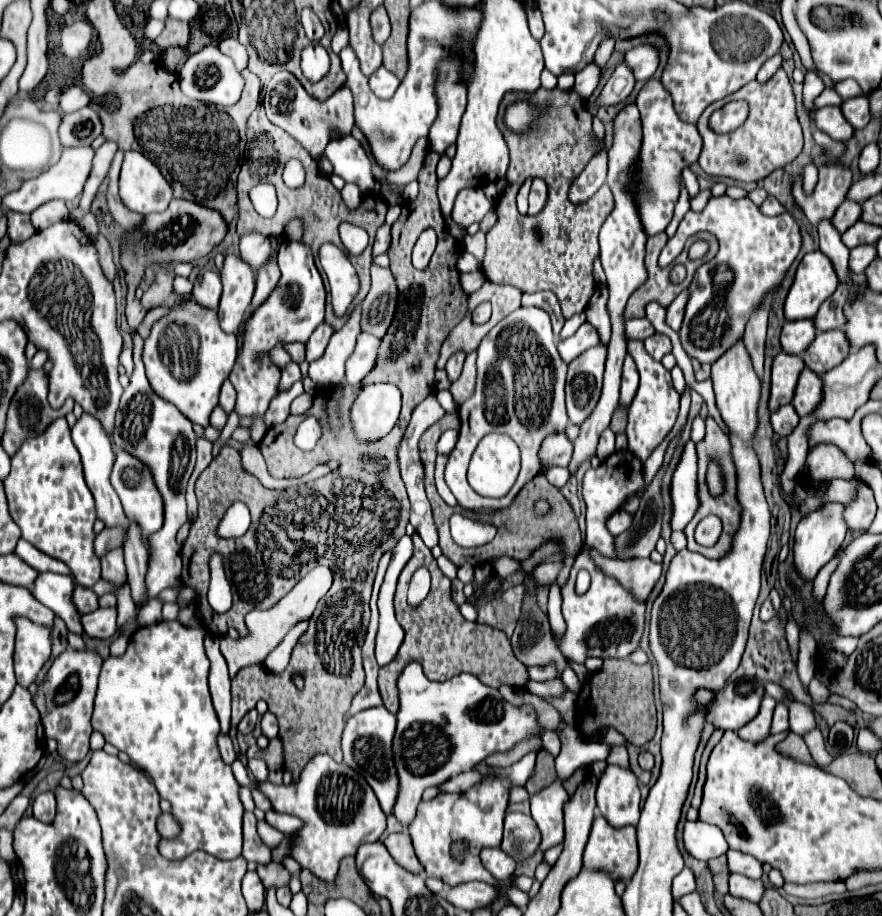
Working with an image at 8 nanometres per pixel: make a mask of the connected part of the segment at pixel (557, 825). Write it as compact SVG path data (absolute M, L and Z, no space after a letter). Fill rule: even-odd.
M560 782L546 786L542 792L530 798L532 818L542 832L542 850L548 850L564 840L564 804L568 794Z

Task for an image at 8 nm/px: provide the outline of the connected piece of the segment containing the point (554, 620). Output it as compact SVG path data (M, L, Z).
M555 581L549 591L548 596L548 617L553 631L557 635L563 635L566 630L566 624L561 612L562 596L560 593L560 588Z

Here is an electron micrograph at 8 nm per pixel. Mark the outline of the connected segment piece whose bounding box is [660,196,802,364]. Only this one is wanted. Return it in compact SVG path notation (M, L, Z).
M710 198L702 212L690 210L684 216L678 232L668 239L660 252L660 266L672 264L672 260L682 252L686 238L700 230L714 232L720 242L720 250L716 258L702 264L694 276L680 340L690 358L712 364L742 340L752 314L782 284L788 268L802 248L802 234L798 222L788 212L770 218L764 216L748 198Z

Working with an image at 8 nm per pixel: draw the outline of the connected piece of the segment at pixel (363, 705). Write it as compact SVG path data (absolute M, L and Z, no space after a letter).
M372 616L370 628L368 628L368 634L366 634L366 642L364 642L364 648L362 648L364 670L366 670L366 684L354 696L352 708L350 708L350 716L360 712L360 710L366 710L366 708L384 706L382 696L378 692L378 662L374 658L374 638L376 638L376 632L378 632L378 616Z

